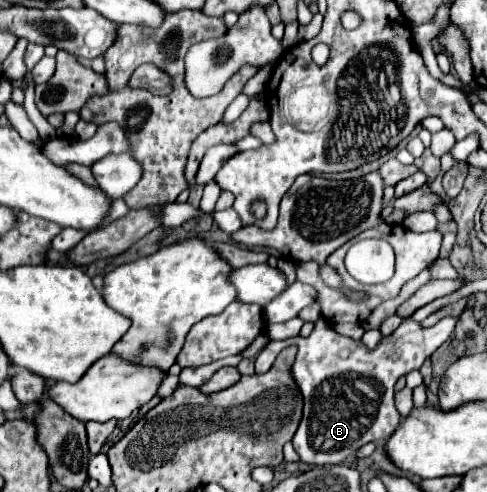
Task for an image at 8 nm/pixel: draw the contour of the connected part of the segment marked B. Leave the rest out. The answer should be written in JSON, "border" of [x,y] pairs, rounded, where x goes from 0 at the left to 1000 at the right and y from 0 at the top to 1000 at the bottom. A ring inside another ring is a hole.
{"border":[[[920,642],[887,667],[867,667],[838,646],[813,675],[784,687],[768,711],[756,711],[739,691],[686,675],[665,650],[653,650],[641,679],[628,687],[604,683],[579,695],[550,695],[550,703],[526,724],[526,760],[550,756],[579,707],[595,699],[612,703],[600,764],[624,805],[624,846],[600,902],[616,923],[616,935],[641,947],[698,943],[739,907],[797,890],[825,850],[809,825],[813,772],[858,752],[867,736],[924,687],[936,654],[940,646]],[[702,809],[727,809],[727,837],[723,817]]]}

